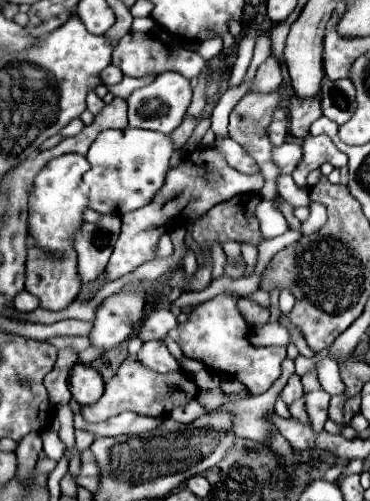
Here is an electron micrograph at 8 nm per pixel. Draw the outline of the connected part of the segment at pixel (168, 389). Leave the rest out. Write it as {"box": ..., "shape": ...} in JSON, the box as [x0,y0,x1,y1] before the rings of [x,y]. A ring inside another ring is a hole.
{"box":[81,358,197,422],"shape":[[[127,358],[121,368],[117,370],[117,376],[111,378],[105,384],[105,392],[103,396],[93,404],[93,406],[81,406],[81,416],[87,422],[103,422],[111,416],[117,416],[125,410],[143,414],[143,416],[167,416],[175,406],[181,406],[185,402],[189,402],[193,396],[197,394],[197,386],[195,382],[181,370],[171,372],[171,374],[157,374],[155,370],[145,370],[145,366],[141,366],[137,360]],[[183,376],[183,380],[181,380]]]}

